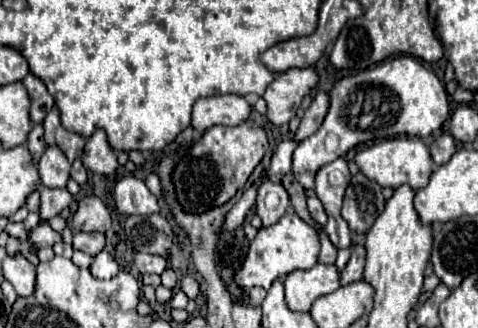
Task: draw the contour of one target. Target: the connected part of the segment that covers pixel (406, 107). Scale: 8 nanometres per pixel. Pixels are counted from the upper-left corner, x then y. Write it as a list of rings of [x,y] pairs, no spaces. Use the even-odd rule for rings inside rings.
[[[398,55],[366,71],[340,79],[330,91],[330,111],[322,127],[302,141],[292,157],[292,175],[304,189],[314,187],[316,171],[366,141],[384,141],[396,135],[428,137],[442,127],[450,113],[448,93],[438,77],[418,59]]]

